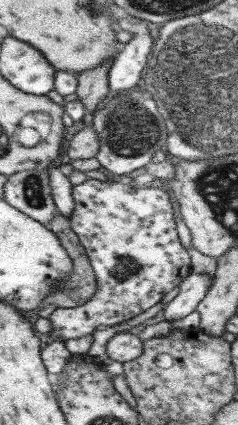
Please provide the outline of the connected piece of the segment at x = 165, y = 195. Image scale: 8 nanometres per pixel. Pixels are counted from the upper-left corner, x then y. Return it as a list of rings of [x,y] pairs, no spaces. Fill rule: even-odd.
[[[87,178],[85,182],[74,186],[73,197],[75,197],[75,212],[70,219],[71,225],[73,230],[77,231],[81,243],[85,245],[97,275],[99,290],[83,306],[58,307],[53,312],[50,319],[52,332],[46,336],[48,342],[54,340],[65,342],[82,338],[96,332],[99,324],[112,327],[131,320],[138,313],[159,304],[165,298],[165,294],[169,294],[177,286],[180,287],[182,281],[191,273],[191,254],[179,240],[177,222],[173,216],[172,195],[168,193],[166,187],[137,187],[134,184],[125,185],[121,182],[102,182]]]

